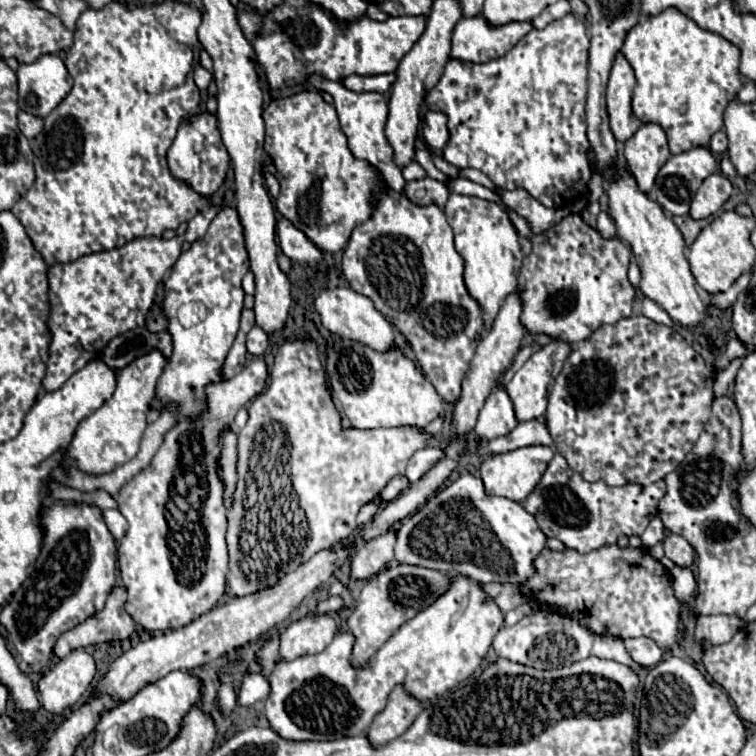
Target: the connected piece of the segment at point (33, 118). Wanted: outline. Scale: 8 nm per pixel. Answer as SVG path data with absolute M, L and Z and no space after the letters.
M21 111L21 113L19 113L19 129L21 129L21 133L23 133L27 139L33 139L37 133L41 133L41 129L43 129L43 119L37 117L37 115L31 115L31 113Z

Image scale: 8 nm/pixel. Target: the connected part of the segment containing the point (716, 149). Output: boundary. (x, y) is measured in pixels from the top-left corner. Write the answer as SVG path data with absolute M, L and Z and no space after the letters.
M717 131L717 133L711 137L709 149L711 149L713 153L723 153L723 151L727 149L727 135L725 135L725 131Z

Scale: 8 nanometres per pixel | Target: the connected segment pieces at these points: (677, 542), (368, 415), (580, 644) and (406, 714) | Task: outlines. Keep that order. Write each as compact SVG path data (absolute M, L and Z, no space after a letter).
M671 533L671 535L665 539L663 545L665 545L665 555L667 555L673 563L683 565L683 567L691 567L691 565L693 565L693 557L695 557L693 547L691 547L683 537Z
M341 339L327 351L327 377L333 397L341 403L351 427L357 429L397 425L425 427L443 413L443 399L399 347L379 353L359 341Z
M539 611L535 615L523 617L513 627L503 627L493 639L493 649L499 657L505 657L513 663L521 663L535 669L559 669L571 663L577 663L591 655L595 633L579 625L577 621L563 617L559 613Z
M401 687L393 689L387 707L373 719L367 731L369 743L373 747L383 747L389 741L401 737L419 713L421 713L419 701L413 701L413 697L409 697Z

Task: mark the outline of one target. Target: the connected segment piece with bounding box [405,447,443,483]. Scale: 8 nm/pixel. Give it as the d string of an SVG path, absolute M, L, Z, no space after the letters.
M425 447L425 449L419 449L411 459L409 459L409 465L407 465L407 479L409 483L417 483L439 459L443 457L443 449L439 447Z

